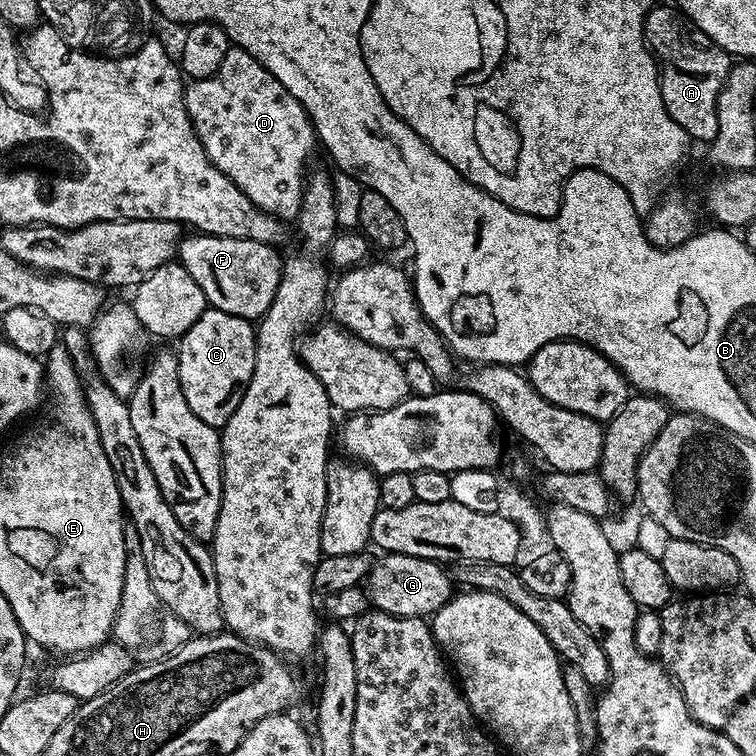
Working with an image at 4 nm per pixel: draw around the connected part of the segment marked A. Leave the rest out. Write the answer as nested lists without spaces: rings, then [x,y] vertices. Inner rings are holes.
[[[657,3],[648,11],[648,17],[644,20],[644,40],[652,49],[660,69],[662,102],[670,118],[674,118],[674,122],[686,130],[689,141],[711,142],[714,134],[718,134],[718,94],[734,60],[685,12],[668,4]]]

